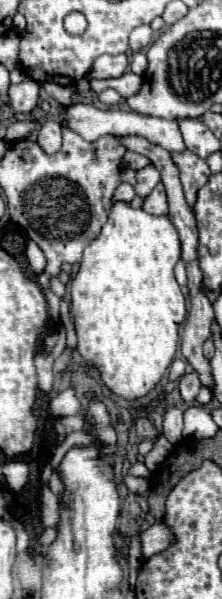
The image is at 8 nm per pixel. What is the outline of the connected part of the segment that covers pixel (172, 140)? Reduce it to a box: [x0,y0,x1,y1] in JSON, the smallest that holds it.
[64,103,186,153]

